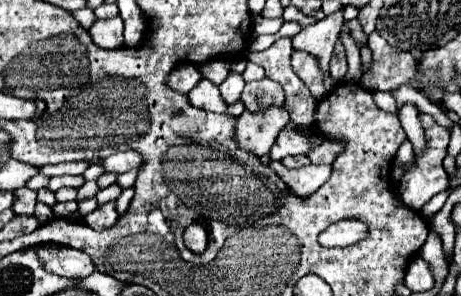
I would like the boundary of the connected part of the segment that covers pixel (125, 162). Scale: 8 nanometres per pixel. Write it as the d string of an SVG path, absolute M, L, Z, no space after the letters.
M126 150L126 152L116 152L110 158L106 158L104 168L106 168L106 172L122 174L122 172L128 172L132 168L138 168L142 162L144 162L142 154L138 154L134 150Z

